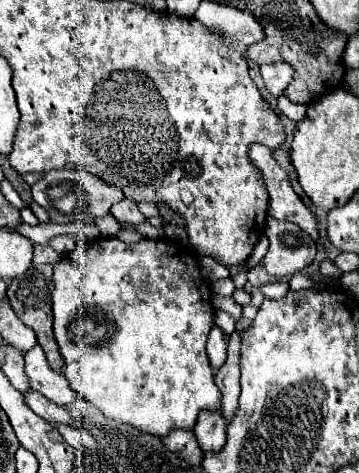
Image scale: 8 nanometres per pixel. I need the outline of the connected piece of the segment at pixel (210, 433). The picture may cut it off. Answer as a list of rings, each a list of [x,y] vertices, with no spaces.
[[[202,410],[198,414],[194,434],[196,434],[196,438],[198,438],[204,452],[214,452],[214,450],[220,450],[224,446],[226,426],[228,426],[228,422],[224,420],[222,412]]]

